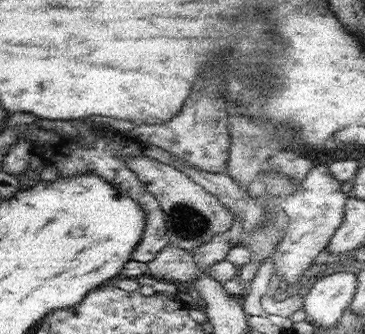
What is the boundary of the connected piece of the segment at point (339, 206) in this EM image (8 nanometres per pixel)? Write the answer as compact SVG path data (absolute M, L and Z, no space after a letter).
M318 164L318 167L312 168L306 179L298 184L295 193L293 191L286 197L272 197L282 206L290 220L282 241L272 256L274 271L284 278L284 281L288 281L288 286L301 280L304 271L316 261L316 257L324 251L334 232L341 226L348 199L342 184L329 172L328 165Z

